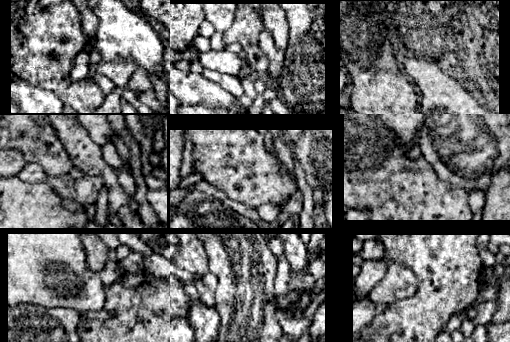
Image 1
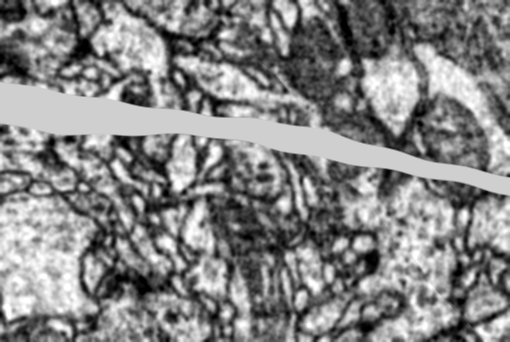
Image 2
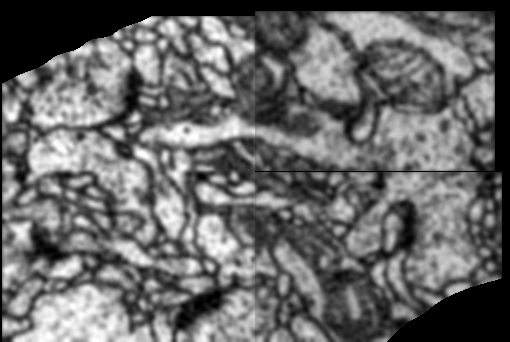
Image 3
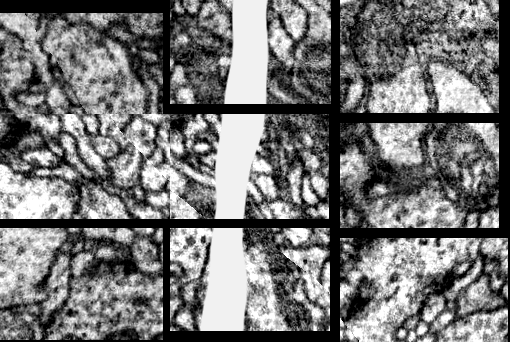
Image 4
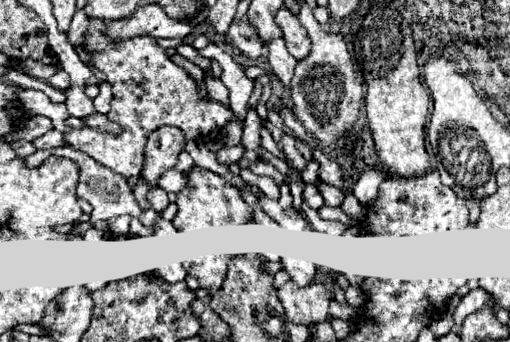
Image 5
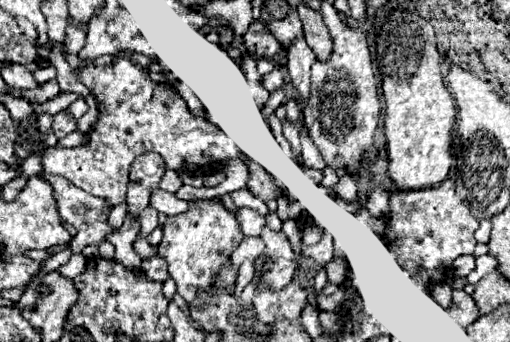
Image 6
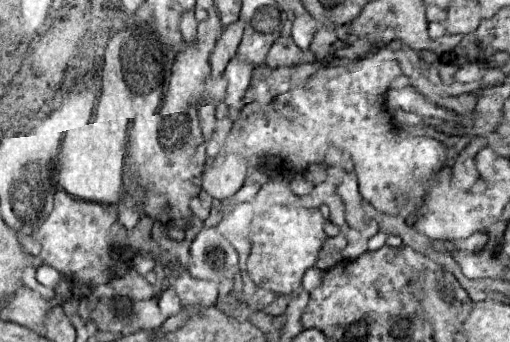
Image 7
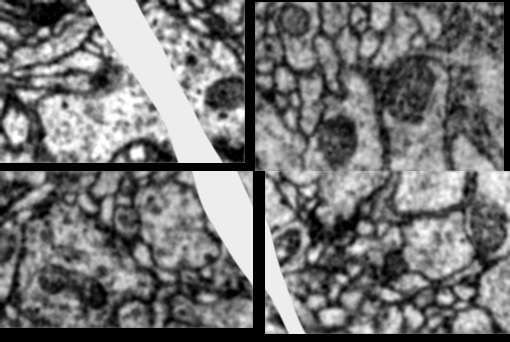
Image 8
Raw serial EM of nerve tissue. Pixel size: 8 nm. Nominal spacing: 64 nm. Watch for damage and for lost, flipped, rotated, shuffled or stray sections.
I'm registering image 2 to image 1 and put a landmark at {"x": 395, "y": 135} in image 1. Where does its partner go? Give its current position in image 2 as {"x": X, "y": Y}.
{"x": 386, "y": 125}

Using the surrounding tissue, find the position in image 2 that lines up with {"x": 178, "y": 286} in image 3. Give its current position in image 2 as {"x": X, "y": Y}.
{"x": 145, "y": 248}

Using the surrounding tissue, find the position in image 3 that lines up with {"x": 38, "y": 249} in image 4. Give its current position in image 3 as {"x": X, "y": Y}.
{"x": 110, "y": 338}

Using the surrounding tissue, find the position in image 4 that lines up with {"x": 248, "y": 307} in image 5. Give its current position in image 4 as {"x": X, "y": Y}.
{"x": 266, "y": 295}

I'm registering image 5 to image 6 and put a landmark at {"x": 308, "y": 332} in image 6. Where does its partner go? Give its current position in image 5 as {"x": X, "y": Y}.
{"x": 331, "y": 334}

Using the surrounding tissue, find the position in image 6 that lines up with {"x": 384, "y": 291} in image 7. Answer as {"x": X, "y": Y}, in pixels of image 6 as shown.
{"x": 98, "y": 300}

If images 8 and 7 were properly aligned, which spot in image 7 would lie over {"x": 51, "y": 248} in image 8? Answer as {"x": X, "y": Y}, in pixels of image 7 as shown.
{"x": 403, "y": 292}

